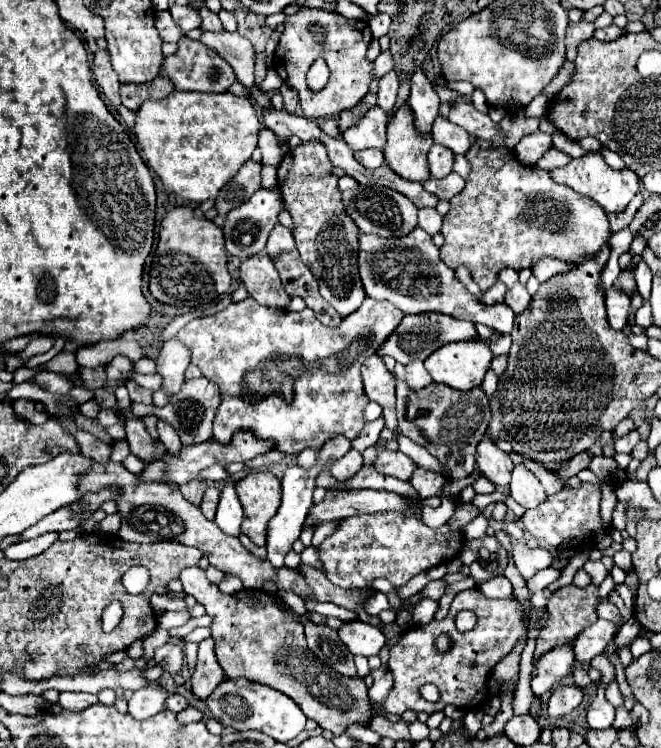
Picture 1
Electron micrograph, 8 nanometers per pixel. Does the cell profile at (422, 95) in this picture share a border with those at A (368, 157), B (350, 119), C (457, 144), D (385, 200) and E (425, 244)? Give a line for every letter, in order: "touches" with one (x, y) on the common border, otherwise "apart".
A: apart
B: apart
C: touches (432, 123)
D: apart
E: apart

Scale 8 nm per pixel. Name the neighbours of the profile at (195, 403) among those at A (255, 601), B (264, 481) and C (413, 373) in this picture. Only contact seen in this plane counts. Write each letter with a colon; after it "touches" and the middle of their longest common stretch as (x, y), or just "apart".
A: apart
B: apart
C: apart

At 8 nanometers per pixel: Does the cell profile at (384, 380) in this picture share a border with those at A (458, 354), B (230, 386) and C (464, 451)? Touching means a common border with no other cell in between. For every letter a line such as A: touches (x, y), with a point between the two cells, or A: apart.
A: apart
B: touches (362, 380)
C: touches (395, 403)

